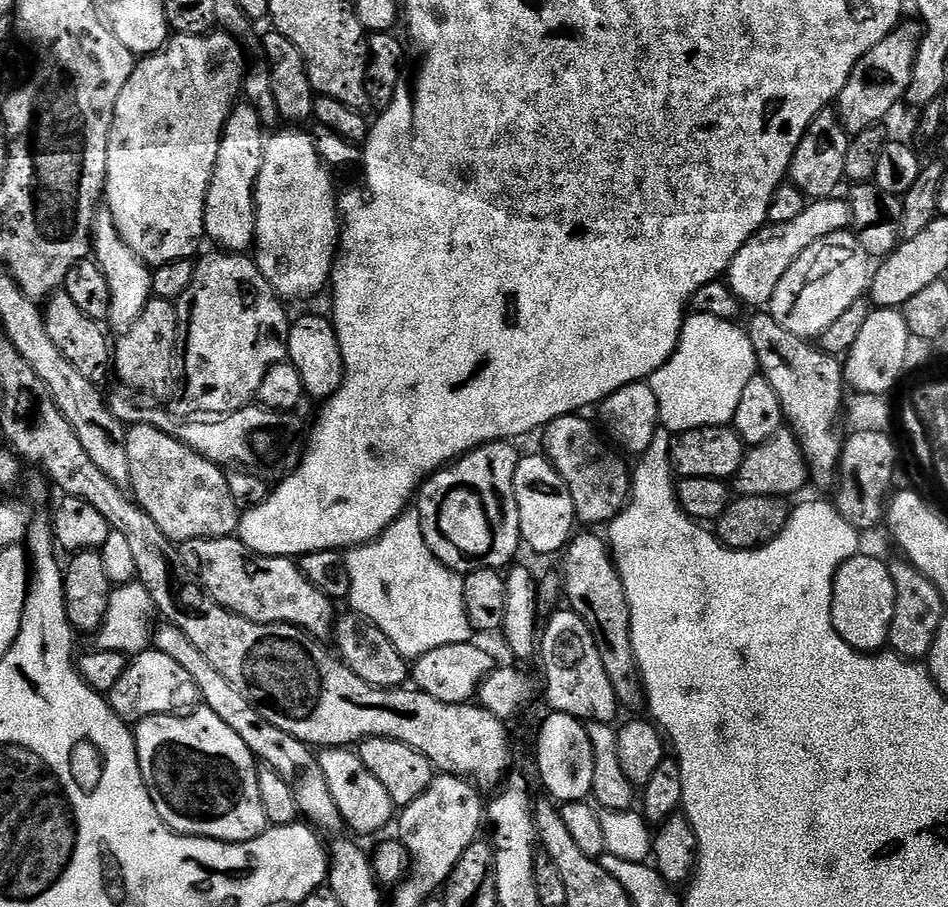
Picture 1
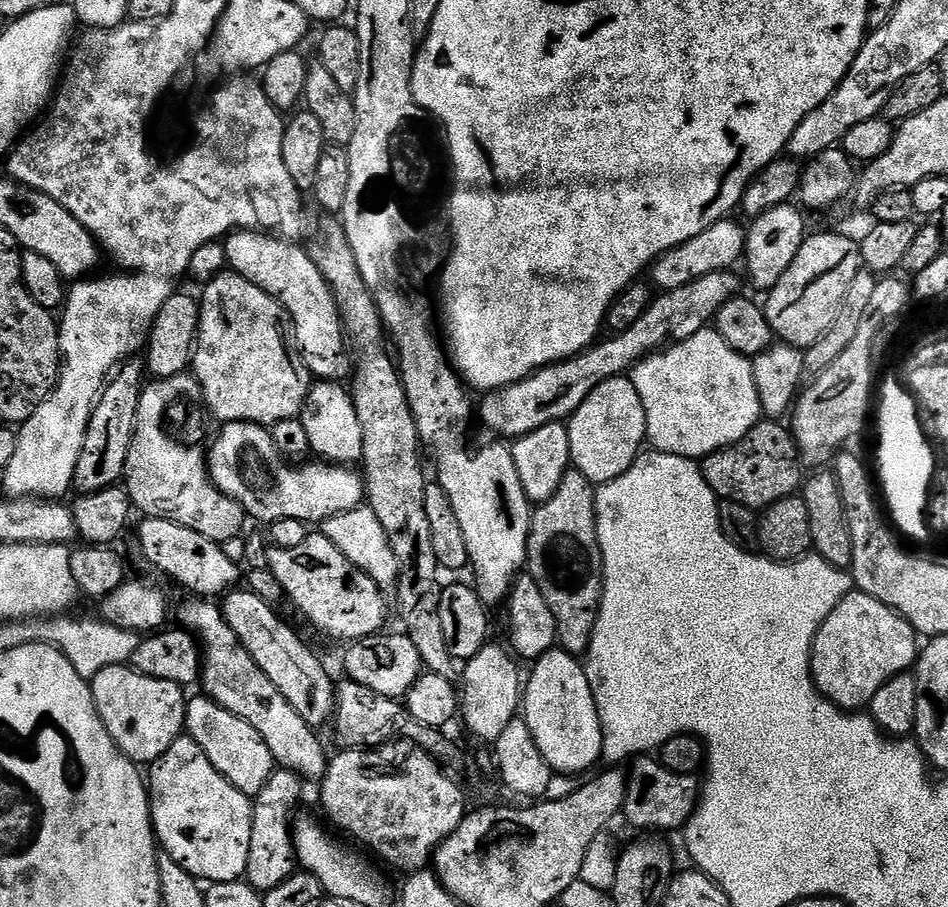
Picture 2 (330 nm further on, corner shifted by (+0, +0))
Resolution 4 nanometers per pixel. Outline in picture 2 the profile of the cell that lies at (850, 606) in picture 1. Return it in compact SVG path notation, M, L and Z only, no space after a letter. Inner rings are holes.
M853 590L830 610L830 618L822 622L818 634L812 643L812 680L824 697L832 704L845 710L864 710L868 703L882 690L890 678L901 676L909 671L918 659L918 633L906 618L902 618L890 606L878 602L876 598L870 598L870 594Z

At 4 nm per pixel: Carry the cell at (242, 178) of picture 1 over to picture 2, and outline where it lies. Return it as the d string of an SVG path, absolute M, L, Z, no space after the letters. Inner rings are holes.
M237 230L223 241L228 268L270 294L288 313L291 331L296 331L294 348L305 368L317 381L344 382L354 367L344 335L344 324L334 294L318 266L299 243L282 240L259 230Z

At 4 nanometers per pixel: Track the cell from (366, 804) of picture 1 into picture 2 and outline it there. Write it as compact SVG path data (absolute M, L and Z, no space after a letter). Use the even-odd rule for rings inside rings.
M188 598L188 601L180 608L180 620L179 623L187 631L198 637L198 647L202 653L203 695L209 696L211 700L218 702L218 706L230 710L230 714L238 714L238 718L254 726L254 730L262 734L262 742L270 746L270 754L283 771L293 772L294 775L308 782L319 781L328 771L330 756L329 753L324 753L324 748L320 745L319 738L316 737L319 736L317 729L311 728L302 718L302 714L298 714L298 710L294 710L294 706L290 706L290 702L282 698L282 693L276 689L274 682L270 682L270 678L266 678L266 674L258 670L258 664L254 662L254 658L250 658L246 646L238 642L238 634L230 630L230 622L226 622L221 605L208 598Z

